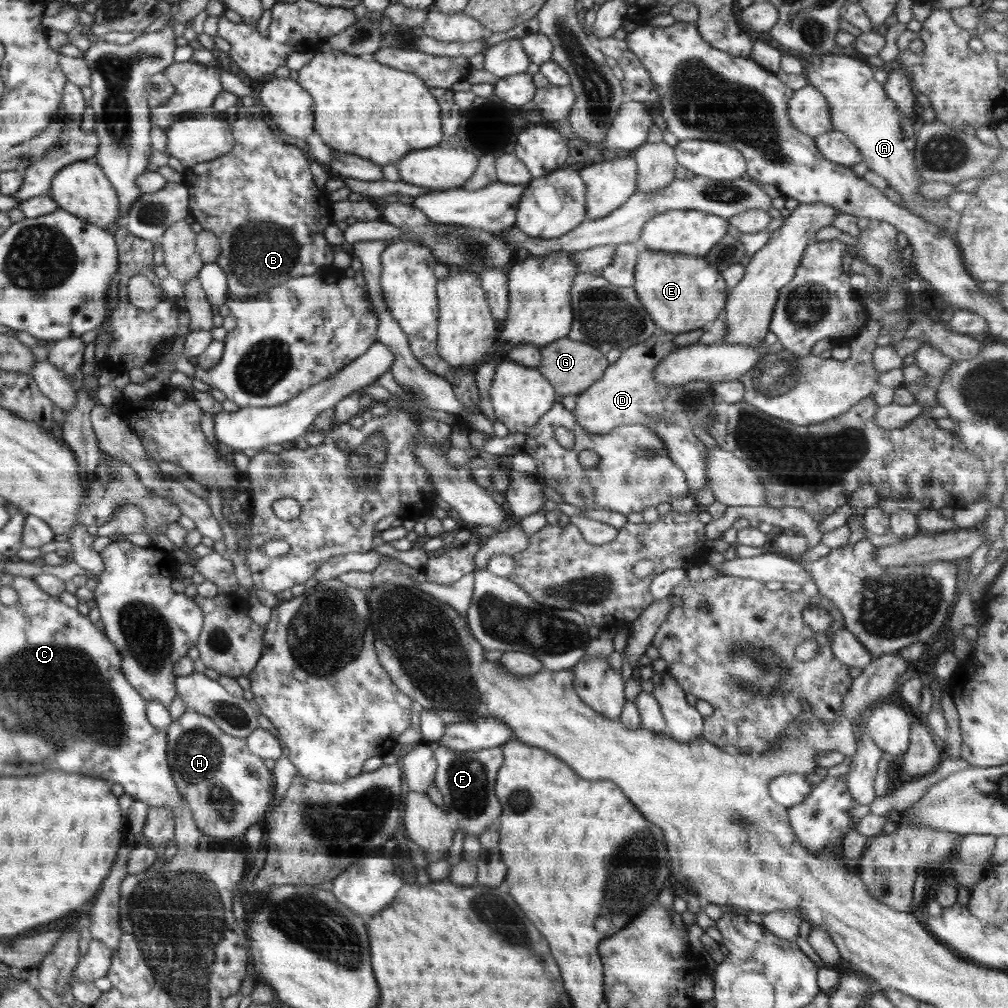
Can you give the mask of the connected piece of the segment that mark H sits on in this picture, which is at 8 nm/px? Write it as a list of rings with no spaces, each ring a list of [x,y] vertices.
[[[186,710],[176,721],[172,721],[168,729],[167,756],[168,765],[172,772],[173,782],[182,799],[188,801],[198,830],[212,840],[214,839],[243,839],[249,827],[263,823],[270,812],[273,800],[270,786],[272,771],[264,764],[260,756],[251,754],[246,747],[246,738],[234,738],[222,732],[208,716]]]

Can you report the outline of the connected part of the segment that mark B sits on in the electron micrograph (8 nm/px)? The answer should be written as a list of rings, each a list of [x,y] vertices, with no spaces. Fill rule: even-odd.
[[[243,104],[238,105],[237,119],[230,125],[232,129],[232,135],[234,135],[234,146],[228,154],[216,158],[216,160],[210,160],[207,163],[196,164],[190,168],[185,168],[183,171],[183,178],[181,183],[189,188],[189,214],[202,226],[202,230],[213,232],[218,237],[220,242],[220,254],[216,263],[223,270],[227,277],[227,295],[230,299],[239,300],[253,300],[259,296],[266,295],[272,288],[285,284],[288,280],[299,278],[300,276],[311,276],[317,274],[320,268],[330,266],[333,263],[332,245],[328,243],[326,237],[324,237],[324,230],[332,224],[332,220],[336,216],[336,211],[327,202],[326,191],[318,189],[316,183],[314,183],[314,176],[310,172],[310,155],[306,154],[302,149],[299,149],[295,145],[284,142],[270,129],[270,126],[266,124],[264,120],[263,111],[256,104],[245,106]]]

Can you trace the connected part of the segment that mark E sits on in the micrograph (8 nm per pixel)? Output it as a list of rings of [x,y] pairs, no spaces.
[[[647,249],[638,254],[633,287],[645,312],[658,330],[674,335],[696,331],[712,323],[712,320],[716,320],[725,311],[729,294],[719,268],[711,266],[703,257]]]

